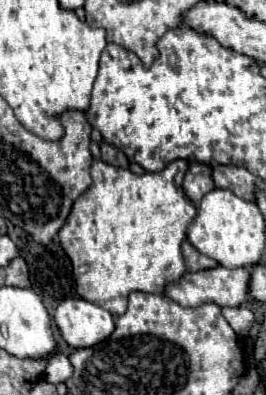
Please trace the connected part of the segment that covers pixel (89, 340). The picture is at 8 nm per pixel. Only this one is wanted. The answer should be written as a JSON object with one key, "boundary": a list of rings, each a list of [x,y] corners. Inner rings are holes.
{"boundary":[[[84,298],[62,300],[54,312],[54,322],[64,342],[76,350],[96,346],[114,332],[112,314]]]}

